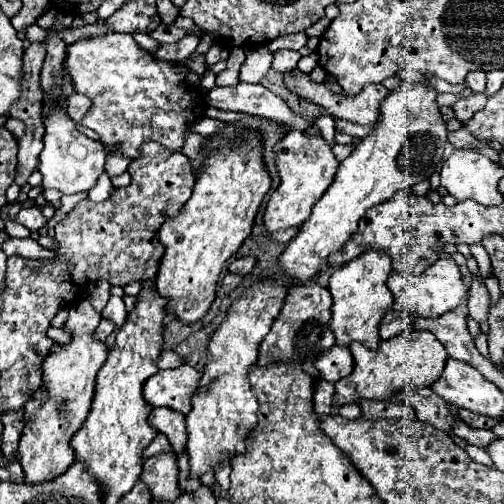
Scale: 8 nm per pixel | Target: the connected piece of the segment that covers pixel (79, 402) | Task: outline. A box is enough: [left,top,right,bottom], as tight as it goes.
[18,302,108,484]

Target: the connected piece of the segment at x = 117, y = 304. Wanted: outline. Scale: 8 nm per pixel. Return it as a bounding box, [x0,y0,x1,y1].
[104,296,126,328]

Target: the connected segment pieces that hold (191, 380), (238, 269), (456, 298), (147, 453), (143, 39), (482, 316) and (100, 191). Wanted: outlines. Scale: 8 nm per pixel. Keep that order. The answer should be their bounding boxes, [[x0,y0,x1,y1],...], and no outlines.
[[144,364,200,412],[228,256,258,276],[386,258,468,318],[144,434,172,458],[132,34,160,52],[468,274,490,322],[88,174,114,204]]

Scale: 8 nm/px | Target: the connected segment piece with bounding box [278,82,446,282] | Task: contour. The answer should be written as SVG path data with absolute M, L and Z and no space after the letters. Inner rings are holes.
M402 82L402 86L382 102L380 118L370 136L366 136L352 154L340 162L336 178L326 194L312 208L310 218L300 226L296 238L282 252L278 266L298 282L310 282L326 264L328 256L340 250L358 230L360 218L368 208L390 200L396 192L428 180L442 162L446 146L446 122L434 102L436 92L420 82Z

